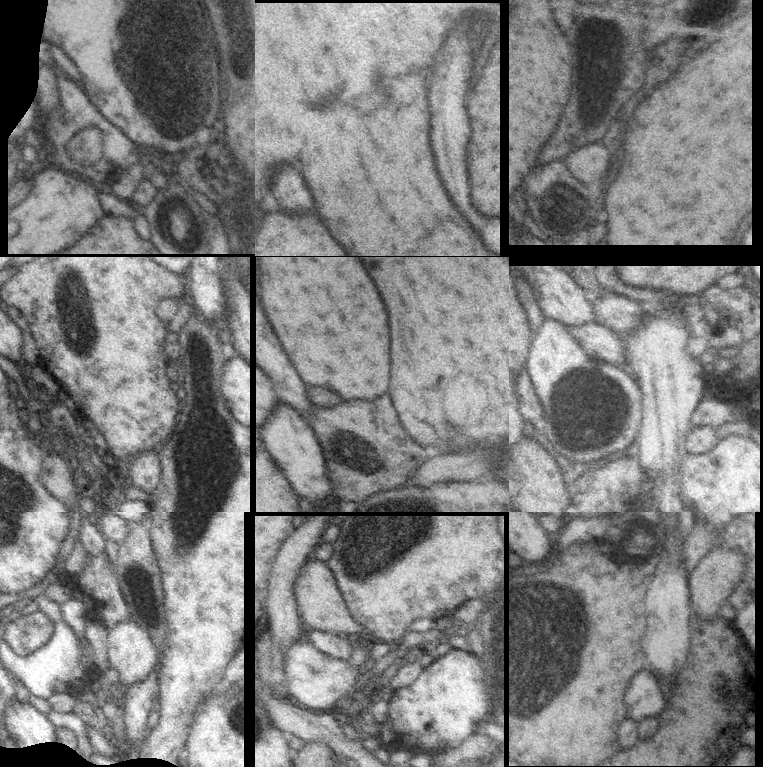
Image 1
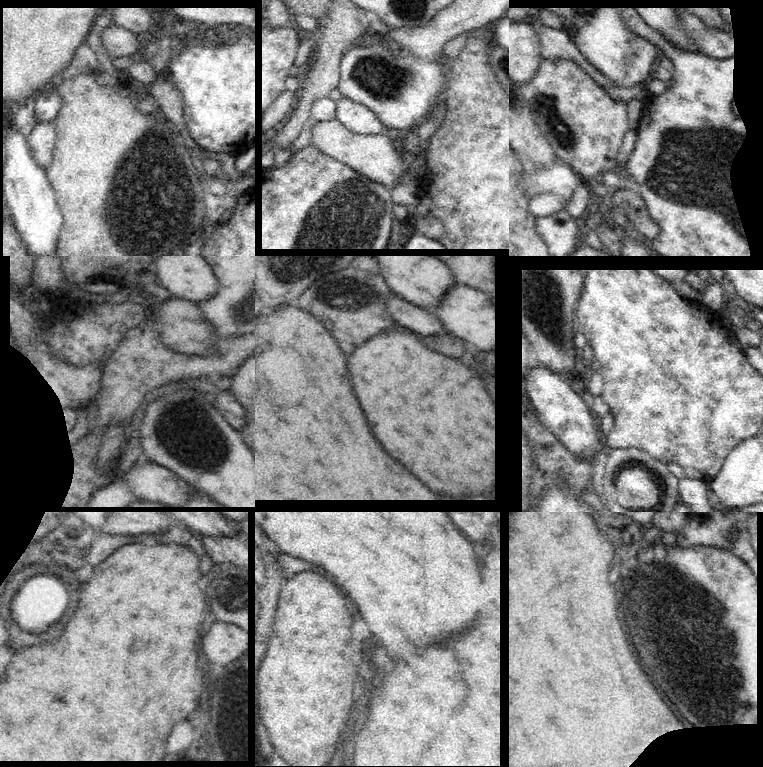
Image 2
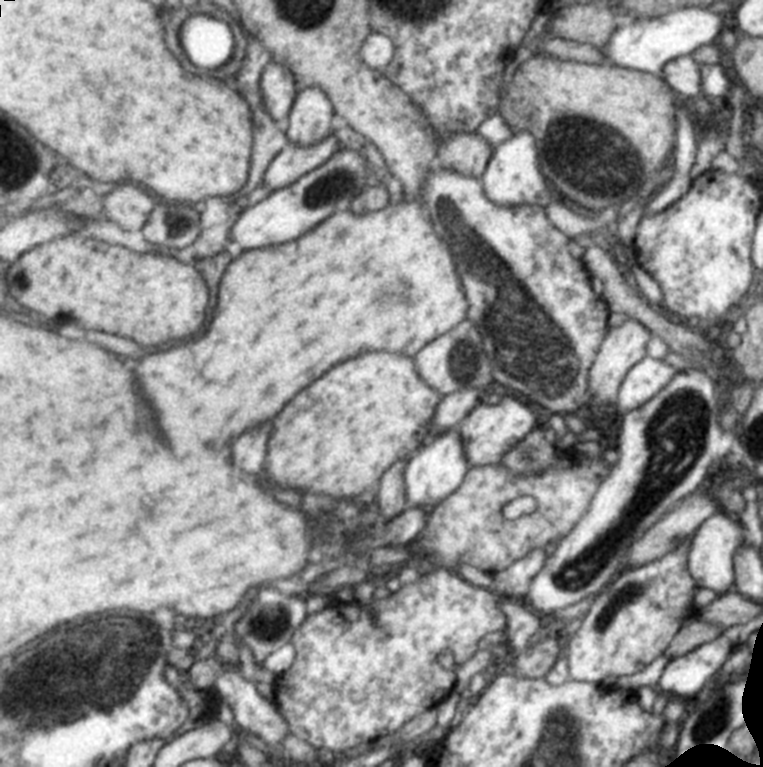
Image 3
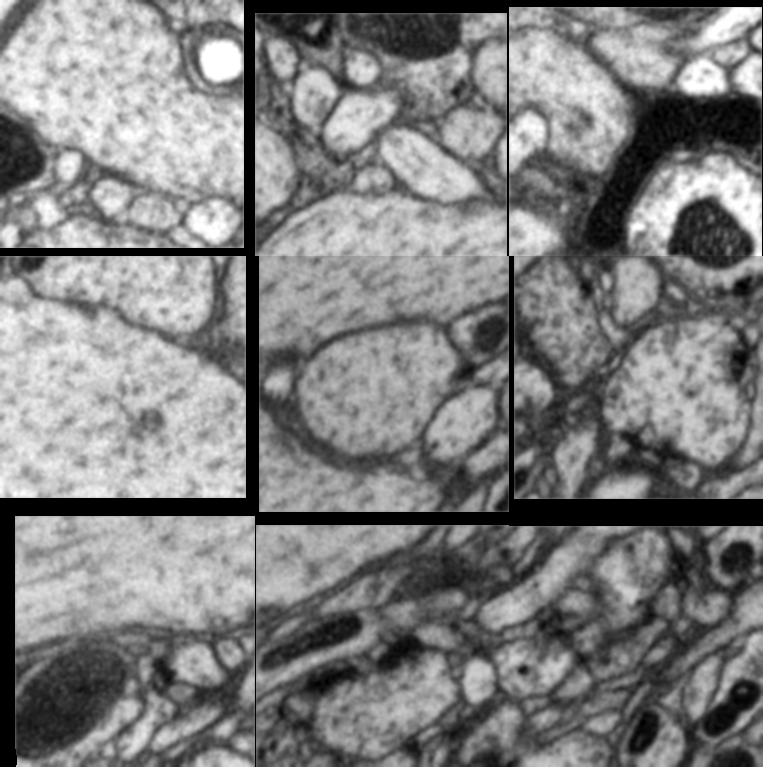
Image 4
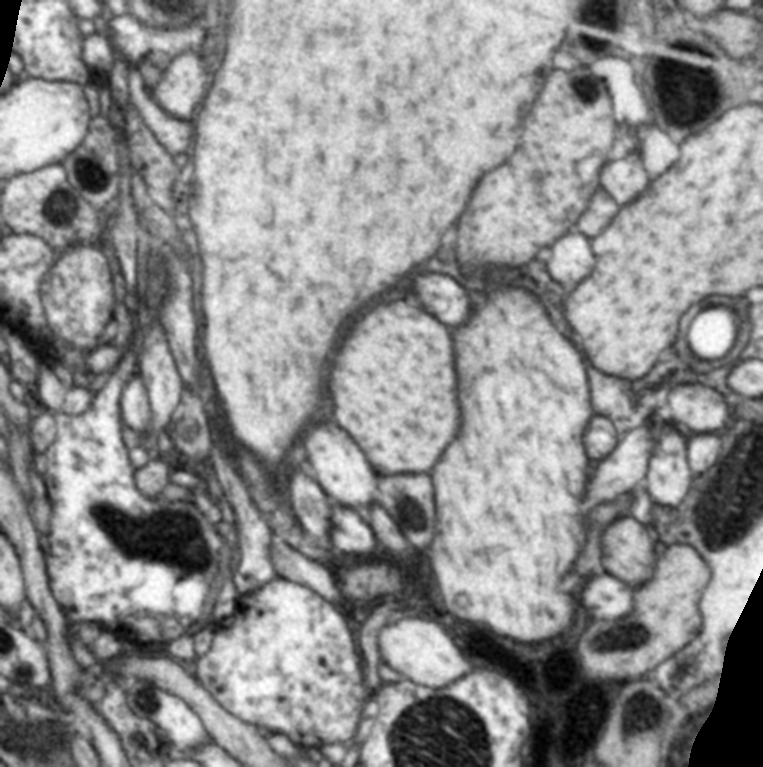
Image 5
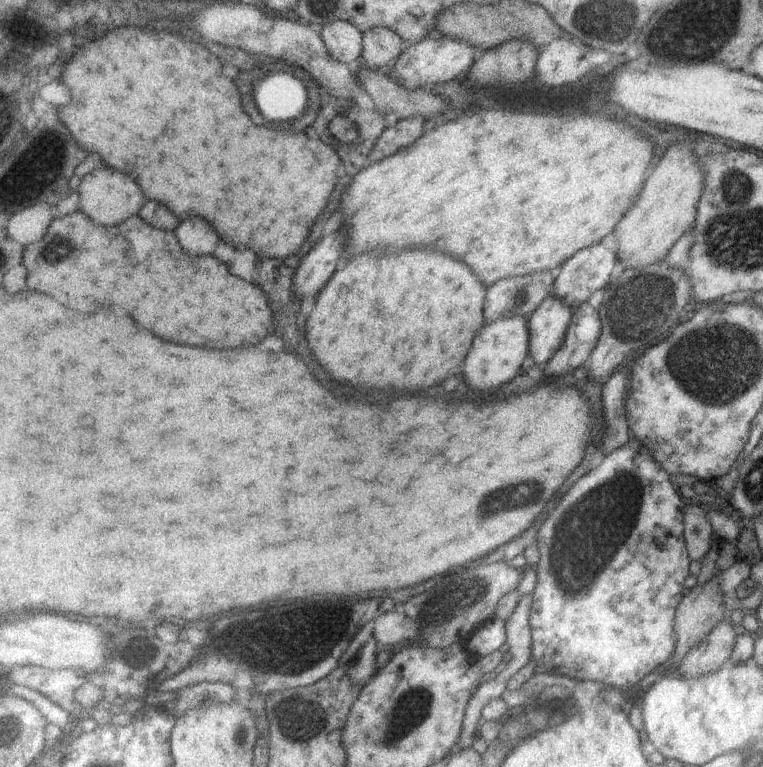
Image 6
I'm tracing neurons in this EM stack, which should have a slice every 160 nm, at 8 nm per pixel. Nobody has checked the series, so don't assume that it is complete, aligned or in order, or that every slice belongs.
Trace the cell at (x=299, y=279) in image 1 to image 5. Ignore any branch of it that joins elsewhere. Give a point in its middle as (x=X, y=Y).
(x=392, y=382)

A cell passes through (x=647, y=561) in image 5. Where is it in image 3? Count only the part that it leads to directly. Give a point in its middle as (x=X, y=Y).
(x=469, y=154)

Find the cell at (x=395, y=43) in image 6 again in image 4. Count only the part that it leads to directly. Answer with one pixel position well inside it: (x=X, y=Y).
(x=363, y=69)

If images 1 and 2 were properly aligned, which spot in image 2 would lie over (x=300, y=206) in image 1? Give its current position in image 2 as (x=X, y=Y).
(x=493, y=534)

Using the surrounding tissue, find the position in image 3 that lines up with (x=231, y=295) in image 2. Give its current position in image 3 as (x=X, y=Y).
(x=481, y=233)

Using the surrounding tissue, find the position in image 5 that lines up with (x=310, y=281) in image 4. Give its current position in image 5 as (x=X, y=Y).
(x=500, y=337)

